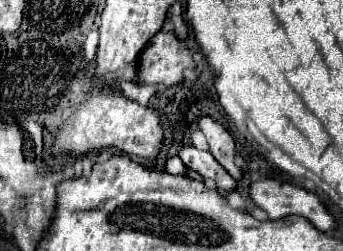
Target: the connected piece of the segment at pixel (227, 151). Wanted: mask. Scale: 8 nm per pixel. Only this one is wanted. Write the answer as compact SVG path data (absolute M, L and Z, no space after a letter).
M202 117L200 119L200 129L202 133L206 135L208 143L210 143L210 153L214 155L214 159L236 179L240 181L242 179L242 171L236 167L234 163L234 141L232 137L228 135L228 131L216 123L214 119L210 117Z

